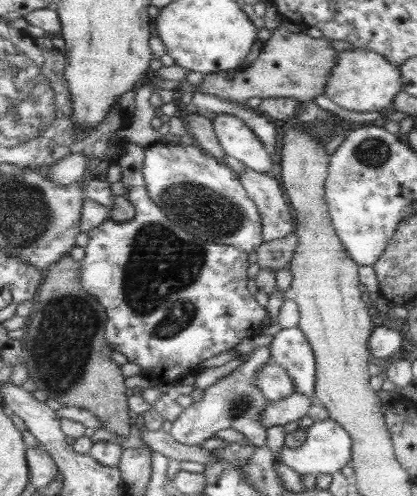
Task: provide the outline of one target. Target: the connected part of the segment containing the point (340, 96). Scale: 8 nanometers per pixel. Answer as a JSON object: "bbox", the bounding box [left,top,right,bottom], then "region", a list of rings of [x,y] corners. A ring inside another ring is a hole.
{"bbox":[324,48,401,111],"region":[[[361,48],[343,50],[337,54],[337,61],[327,76],[324,93],[347,111],[381,111],[392,104],[393,96],[401,89],[397,66],[389,64],[378,53]]]}

